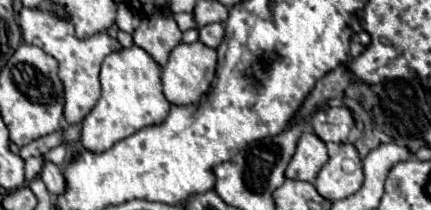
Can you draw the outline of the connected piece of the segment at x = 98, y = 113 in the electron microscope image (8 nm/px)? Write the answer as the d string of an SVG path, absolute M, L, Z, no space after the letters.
M138 46L122 48L120 52L106 56L100 70L100 84L102 96L92 112L82 120L80 142L88 152L106 152L116 142L136 134L138 130L162 124L170 112L170 102L162 94L160 66Z

